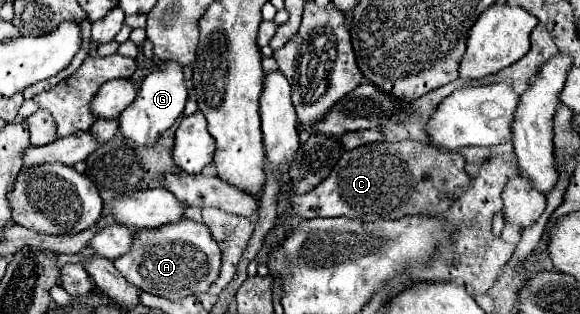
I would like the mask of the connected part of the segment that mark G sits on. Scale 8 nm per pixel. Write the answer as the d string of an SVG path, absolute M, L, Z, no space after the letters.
M163 62L155 72L151 72L139 86L139 96L131 106L127 106L117 122L119 122L119 132L133 140L135 144L141 146L155 146L157 138L173 126L173 122L179 118L179 114L185 108L187 100L187 88L183 84L183 72L181 66L175 62Z

